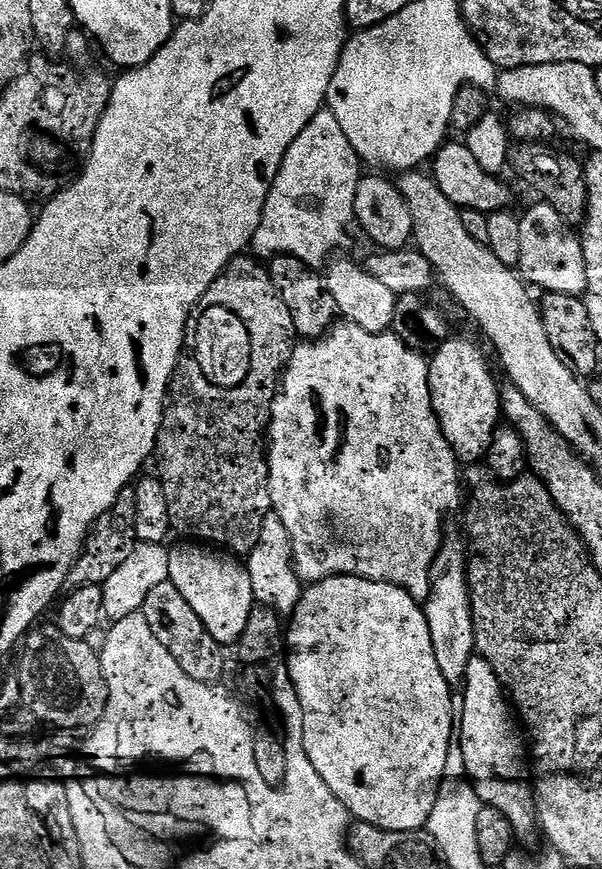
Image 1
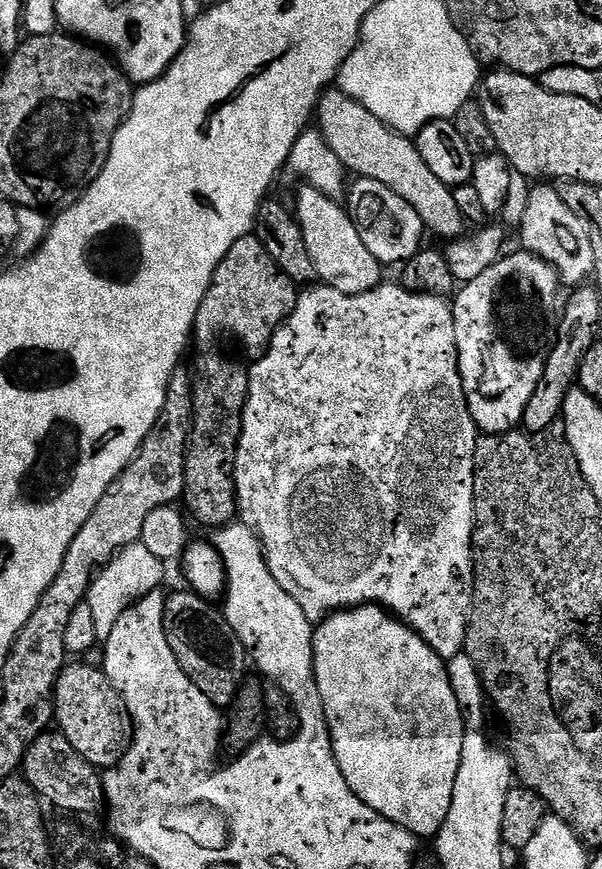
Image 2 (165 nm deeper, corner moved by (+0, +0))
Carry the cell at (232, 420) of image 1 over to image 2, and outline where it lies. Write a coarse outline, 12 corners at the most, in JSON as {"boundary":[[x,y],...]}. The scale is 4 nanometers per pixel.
{"boundary":[[255,234],[202,298],[182,504],[209,529],[238,516],[236,447],[248,368],[267,349],[297,285]]}

